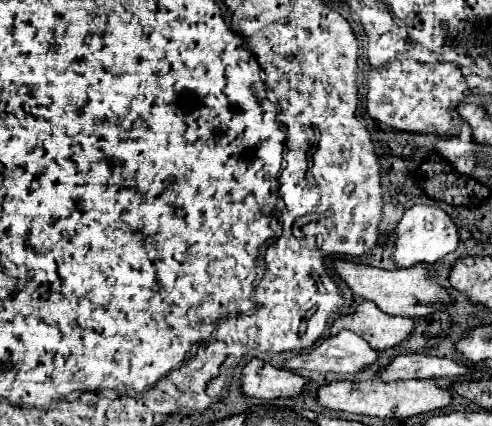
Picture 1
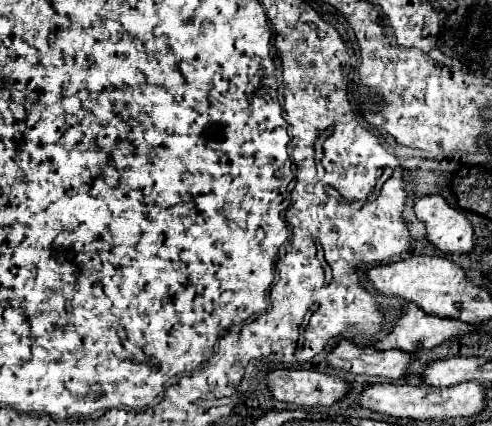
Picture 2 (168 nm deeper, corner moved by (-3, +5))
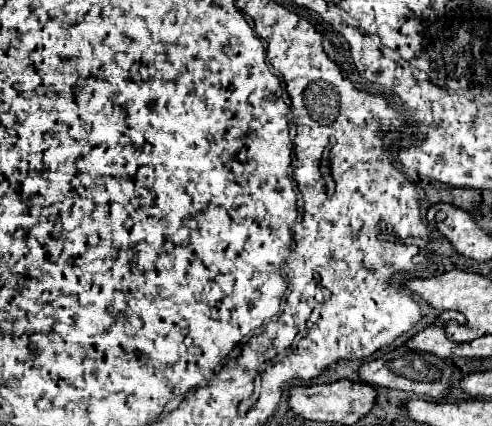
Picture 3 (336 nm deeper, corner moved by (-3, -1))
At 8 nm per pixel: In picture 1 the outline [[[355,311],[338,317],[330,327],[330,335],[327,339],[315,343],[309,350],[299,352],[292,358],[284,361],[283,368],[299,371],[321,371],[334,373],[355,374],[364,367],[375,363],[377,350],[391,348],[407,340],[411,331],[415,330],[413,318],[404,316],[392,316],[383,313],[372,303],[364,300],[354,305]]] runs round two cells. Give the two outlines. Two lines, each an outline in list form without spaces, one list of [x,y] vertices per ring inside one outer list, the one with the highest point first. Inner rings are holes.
[[[358,301],[354,308],[354,312],[344,314],[332,323],[331,335],[337,335],[342,330],[353,331],[372,349],[383,350],[407,340],[411,331],[415,330],[413,318],[387,315],[372,301]]]
[[[342,330],[284,361],[283,368],[355,374],[375,363],[376,359],[377,350],[372,349],[368,342],[353,331]]]

